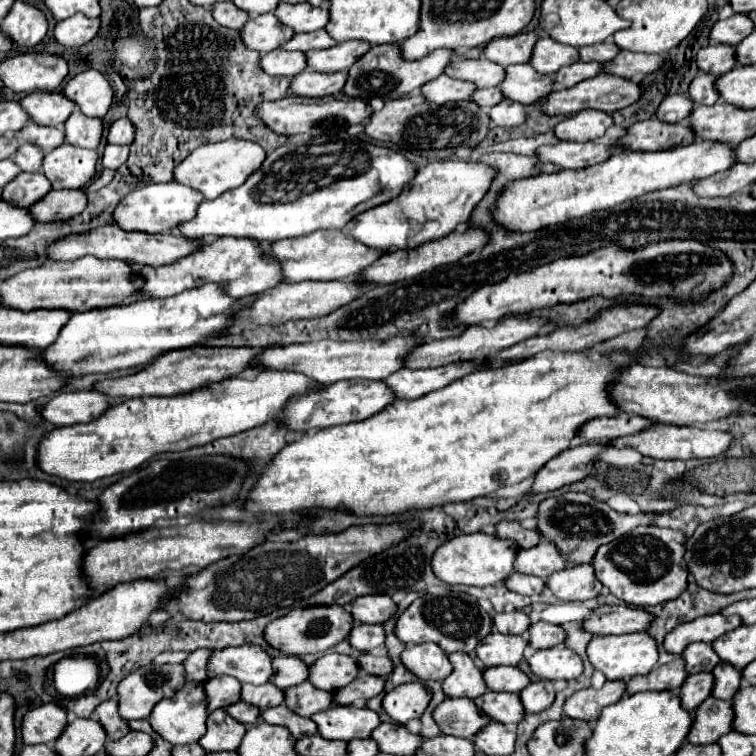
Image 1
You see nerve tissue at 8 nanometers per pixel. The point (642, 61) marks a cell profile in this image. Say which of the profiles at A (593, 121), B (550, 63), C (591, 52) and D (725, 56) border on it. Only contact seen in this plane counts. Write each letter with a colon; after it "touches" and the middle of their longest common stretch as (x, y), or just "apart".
A: apart
B: apart
C: touches (611, 58)
D: apart

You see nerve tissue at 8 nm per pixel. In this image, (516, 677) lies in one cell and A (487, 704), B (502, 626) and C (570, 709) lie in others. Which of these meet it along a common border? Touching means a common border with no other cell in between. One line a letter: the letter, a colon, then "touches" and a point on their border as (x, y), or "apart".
A: touches (504, 690)
B: apart
C: apart

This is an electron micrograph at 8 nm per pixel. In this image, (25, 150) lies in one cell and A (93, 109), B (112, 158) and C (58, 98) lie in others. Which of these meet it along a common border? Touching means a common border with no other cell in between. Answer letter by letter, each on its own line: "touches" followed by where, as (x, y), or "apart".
A: apart
B: apart
C: apart

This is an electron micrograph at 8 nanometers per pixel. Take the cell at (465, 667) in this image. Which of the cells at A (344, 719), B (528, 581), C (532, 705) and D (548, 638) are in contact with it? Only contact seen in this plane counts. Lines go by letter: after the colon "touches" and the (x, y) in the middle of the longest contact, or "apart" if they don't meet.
A: apart
B: apart
C: apart
D: apart

